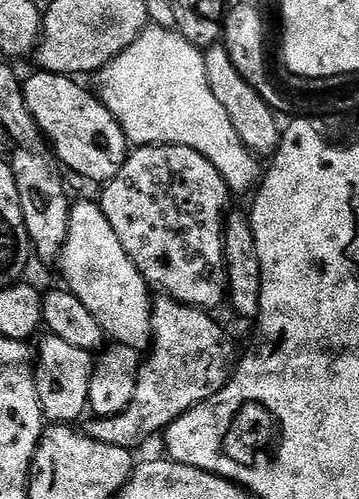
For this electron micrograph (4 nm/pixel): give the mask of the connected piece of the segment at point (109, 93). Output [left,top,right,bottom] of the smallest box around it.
[96,27,264,194]

